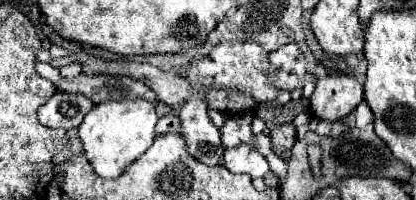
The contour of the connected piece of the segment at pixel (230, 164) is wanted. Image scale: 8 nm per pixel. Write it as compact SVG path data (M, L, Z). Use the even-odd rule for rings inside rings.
M249 145L225 149L225 167L231 173L247 173L251 179L265 177L265 173L269 171L267 159Z

